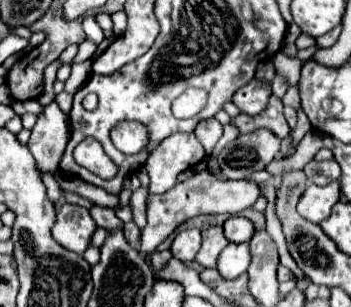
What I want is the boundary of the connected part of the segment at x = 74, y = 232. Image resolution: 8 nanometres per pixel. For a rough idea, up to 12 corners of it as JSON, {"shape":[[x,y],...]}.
{"shape":[[77,204],[57,210],[51,236],[83,254],[95,232],[89,210]]}

